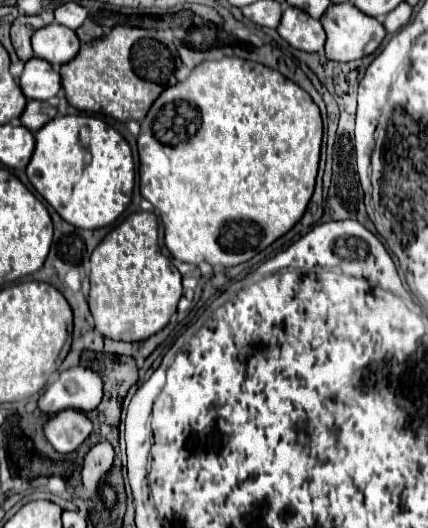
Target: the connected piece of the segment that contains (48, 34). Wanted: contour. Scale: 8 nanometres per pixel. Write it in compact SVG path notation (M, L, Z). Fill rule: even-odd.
M52 23L32 35L32 49L36 57L52 65L64 65L78 53L80 41L72 29Z

